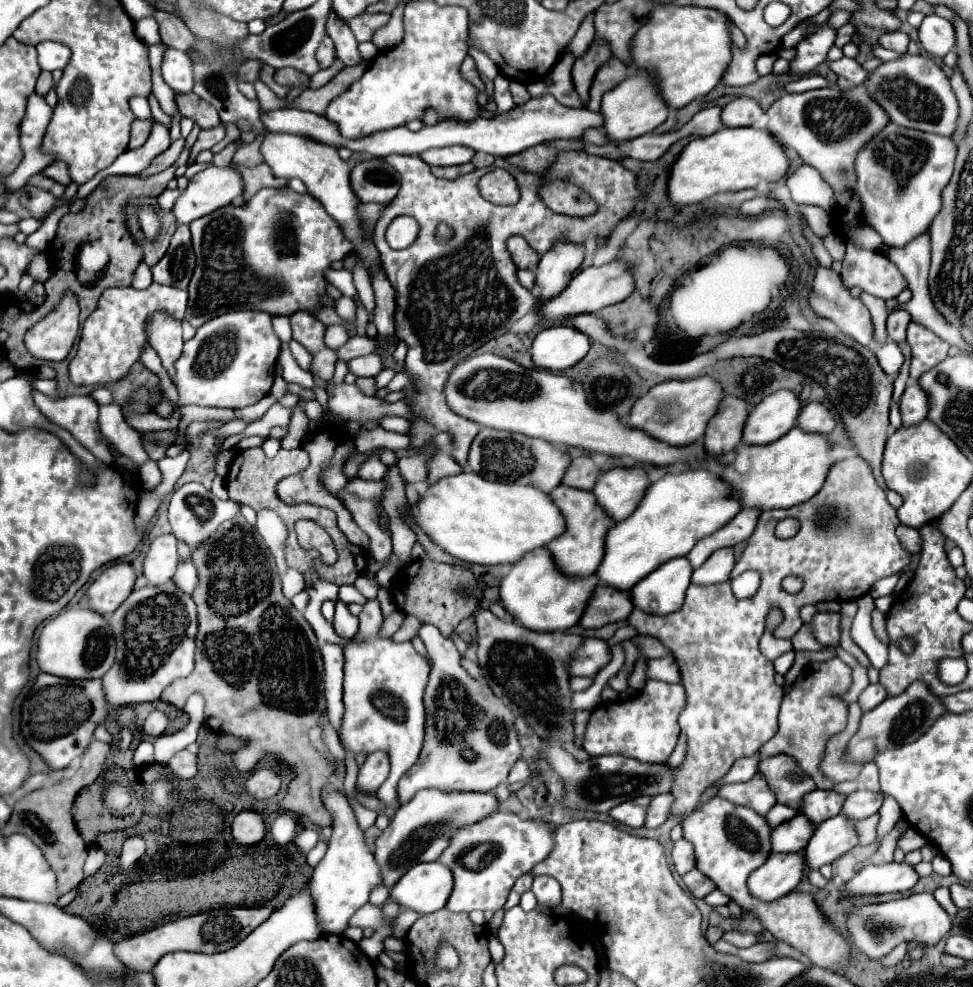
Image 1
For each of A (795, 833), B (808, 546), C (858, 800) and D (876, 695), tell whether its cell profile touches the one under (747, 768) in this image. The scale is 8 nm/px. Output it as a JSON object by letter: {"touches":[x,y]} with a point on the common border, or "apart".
{"A":"apart","B":{"touches":[734,763]},"C":"apart","D":"apart"}

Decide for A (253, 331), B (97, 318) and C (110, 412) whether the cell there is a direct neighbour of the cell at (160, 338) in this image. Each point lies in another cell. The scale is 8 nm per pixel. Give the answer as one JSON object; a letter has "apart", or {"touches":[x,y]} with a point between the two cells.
{"A":{"touches":[177,360]},"B":{"touches":[152,315]},"C":"apart"}

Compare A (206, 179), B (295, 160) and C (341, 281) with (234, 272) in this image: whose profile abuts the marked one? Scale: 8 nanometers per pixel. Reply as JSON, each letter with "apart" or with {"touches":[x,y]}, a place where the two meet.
{"A":{"touches":[209,213]},"B":{"touches":[333,219]},"C":{"touches":[325,277]}}

